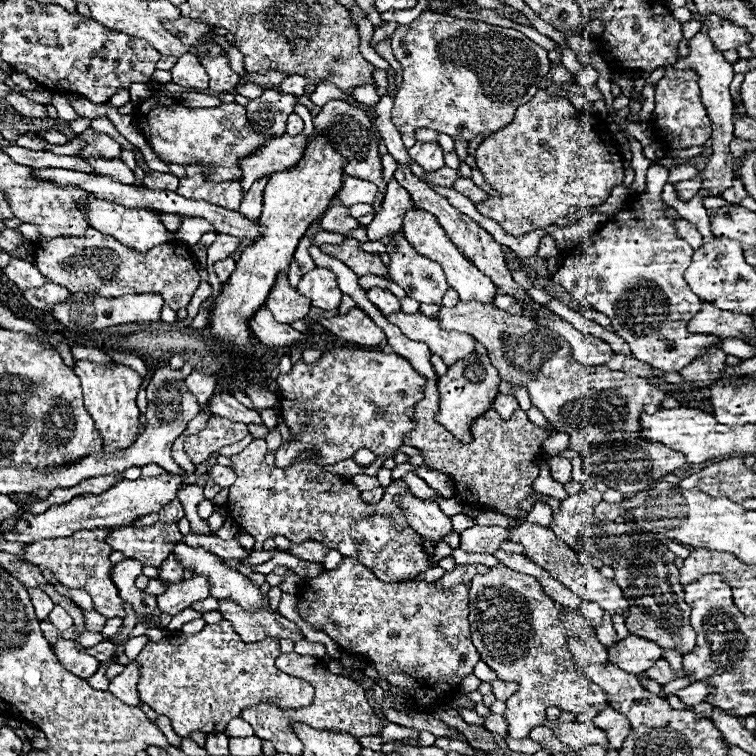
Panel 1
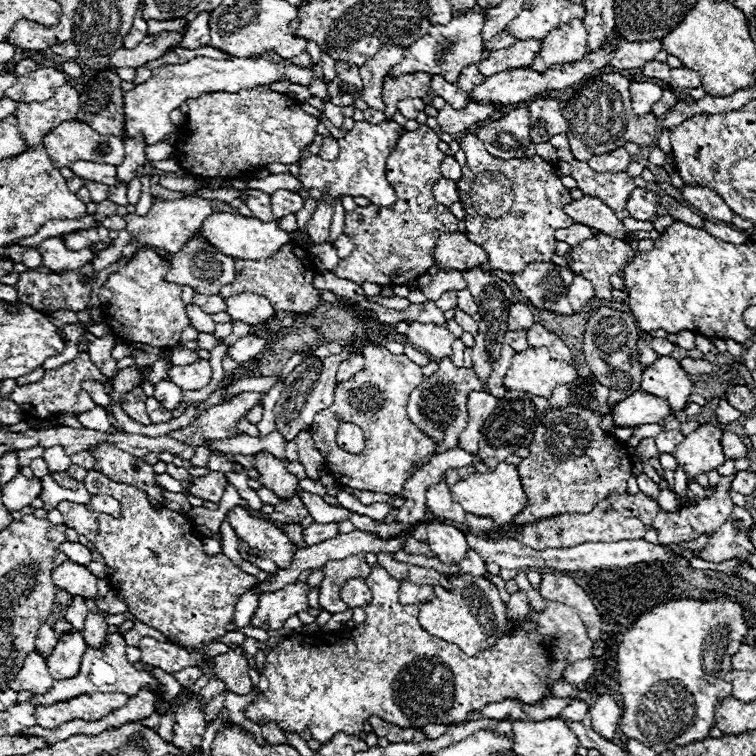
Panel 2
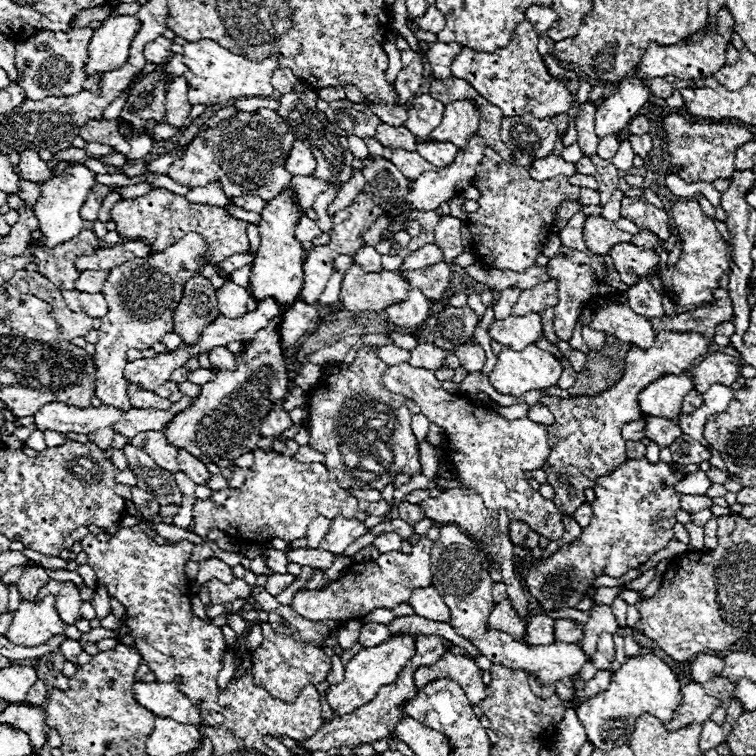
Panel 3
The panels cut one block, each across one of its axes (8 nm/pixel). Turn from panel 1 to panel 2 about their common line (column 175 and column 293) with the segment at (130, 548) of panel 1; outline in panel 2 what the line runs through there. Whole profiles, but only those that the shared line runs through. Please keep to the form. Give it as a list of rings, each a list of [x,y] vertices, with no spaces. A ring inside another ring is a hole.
[[[278,522],[276,526],[284,530],[284,534],[290,538],[290,542],[294,542],[294,546],[298,546],[298,548],[306,548],[304,536],[302,536],[304,528],[302,528],[300,524],[282,524],[282,522]]]

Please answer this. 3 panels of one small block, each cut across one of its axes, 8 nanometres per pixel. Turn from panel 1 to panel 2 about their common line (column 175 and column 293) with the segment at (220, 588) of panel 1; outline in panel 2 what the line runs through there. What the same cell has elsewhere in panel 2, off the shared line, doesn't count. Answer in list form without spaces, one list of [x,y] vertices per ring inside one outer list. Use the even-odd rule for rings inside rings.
[[[234,506],[228,512],[228,522],[238,538],[270,556],[278,568],[286,568],[290,564],[296,548],[272,522],[252,518],[242,506]]]

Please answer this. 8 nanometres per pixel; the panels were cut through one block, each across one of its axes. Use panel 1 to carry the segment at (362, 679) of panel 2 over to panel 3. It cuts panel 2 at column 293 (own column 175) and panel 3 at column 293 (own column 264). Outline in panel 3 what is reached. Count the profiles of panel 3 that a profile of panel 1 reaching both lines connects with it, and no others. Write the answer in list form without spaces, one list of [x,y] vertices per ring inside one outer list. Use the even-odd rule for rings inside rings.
[[[268,624],[262,626],[264,642],[254,650],[252,676],[254,684],[262,686],[268,694],[282,702],[294,702],[306,684],[318,684],[326,680],[330,672],[330,658],[316,646],[306,646],[306,642],[296,642],[286,634],[278,634]]]

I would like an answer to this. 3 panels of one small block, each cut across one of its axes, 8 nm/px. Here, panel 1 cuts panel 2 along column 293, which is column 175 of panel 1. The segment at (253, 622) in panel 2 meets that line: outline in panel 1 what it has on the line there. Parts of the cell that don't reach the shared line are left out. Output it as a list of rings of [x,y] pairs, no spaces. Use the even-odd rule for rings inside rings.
[[[192,576],[174,586],[168,586],[164,594],[158,596],[158,608],[164,614],[176,616],[184,608],[190,608],[194,602],[210,596],[210,582],[204,576]]]

